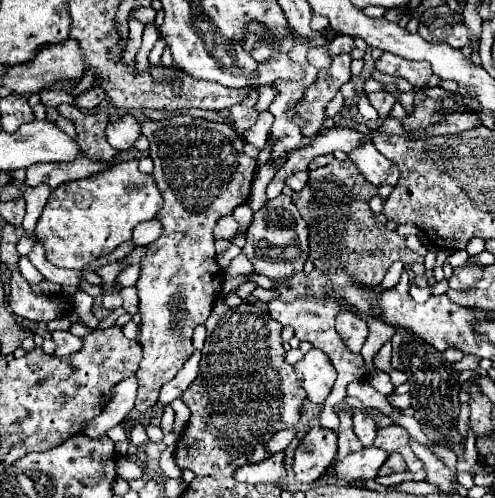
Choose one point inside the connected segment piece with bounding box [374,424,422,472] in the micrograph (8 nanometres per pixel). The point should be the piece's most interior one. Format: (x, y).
(394, 438)

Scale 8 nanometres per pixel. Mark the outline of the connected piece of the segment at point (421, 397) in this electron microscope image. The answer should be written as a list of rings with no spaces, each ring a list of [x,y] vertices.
[[[398,328],[392,336],[392,368],[406,372],[410,382],[410,396],[412,396],[412,408],[416,410],[414,418],[420,422],[422,432],[430,438],[432,444],[440,444],[452,450],[452,446],[464,446],[464,436],[458,432],[458,414],[460,414],[460,402],[458,402],[458,372],[452,368],[452,364],[444,358],[442,352],[432,348],[430,344],[424,344],[420,336],[412,336],[408,328]]]

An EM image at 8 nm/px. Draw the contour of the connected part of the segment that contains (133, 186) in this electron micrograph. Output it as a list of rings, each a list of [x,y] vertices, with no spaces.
[[[128,160],[106,168],[104,172],[94,174],[92,178],[64,182],[62,188],[56,188],[48,198],[46,210],[42,212],[36,224],[36,238],[46,250],[46,260],[58,268],[76,268],[82,270],[94,258],[110,254],[116,246],[132,238],[136,224],[154,220],[156,212],[162,208],[162,196],[154,184],[154,178],[138,170],[138,160]]]

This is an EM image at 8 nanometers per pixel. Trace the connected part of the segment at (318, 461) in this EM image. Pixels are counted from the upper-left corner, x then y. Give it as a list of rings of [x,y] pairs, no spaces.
[[[322,426],[310,428],[294,452],[296,482],[316,482],[336,458],[336,450],[336,434],[332,430]]]

